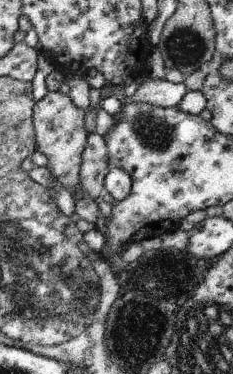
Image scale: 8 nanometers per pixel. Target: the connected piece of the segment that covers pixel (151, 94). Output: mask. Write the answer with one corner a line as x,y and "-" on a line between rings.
148,77
146,81
130,96
124,97
118,95
122,104
130,102
146,102
155,106
169,108
178,106
182,97
188,93
189,89
184,82
173,83
168,80
151,80

